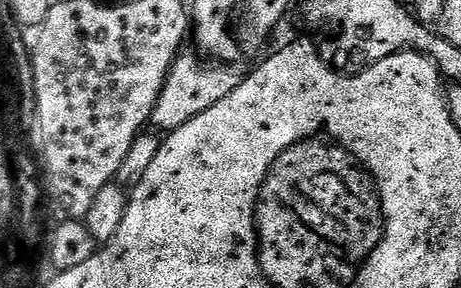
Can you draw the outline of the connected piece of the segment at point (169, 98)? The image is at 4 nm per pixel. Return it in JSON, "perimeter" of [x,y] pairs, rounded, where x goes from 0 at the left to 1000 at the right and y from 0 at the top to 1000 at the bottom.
{"perimeter":[[[399,177],[384,194],[356,274],[356,299],[343,344],[334,358],[328,431],[332,438],[338,431],[341,451],[356,448],[358,465],[369,465],[386,441],[412,427],[412,413],[438,399],[438,385],[447,385],[456,372],[464,372],[464,358],[473,358],[473,344],[490,344],[490,330],[499,330],[499,316],[518,302],[525,278],[518,222],[445,205],[423,181],[416,184]]]}

